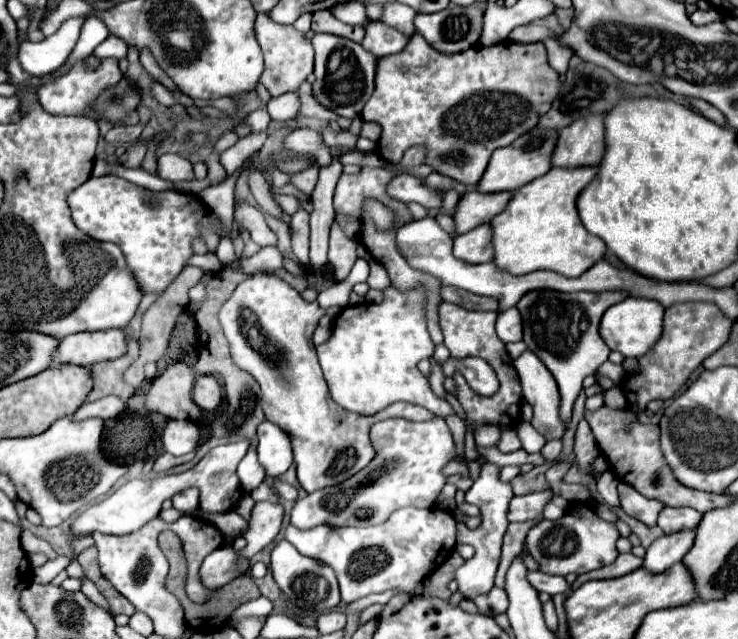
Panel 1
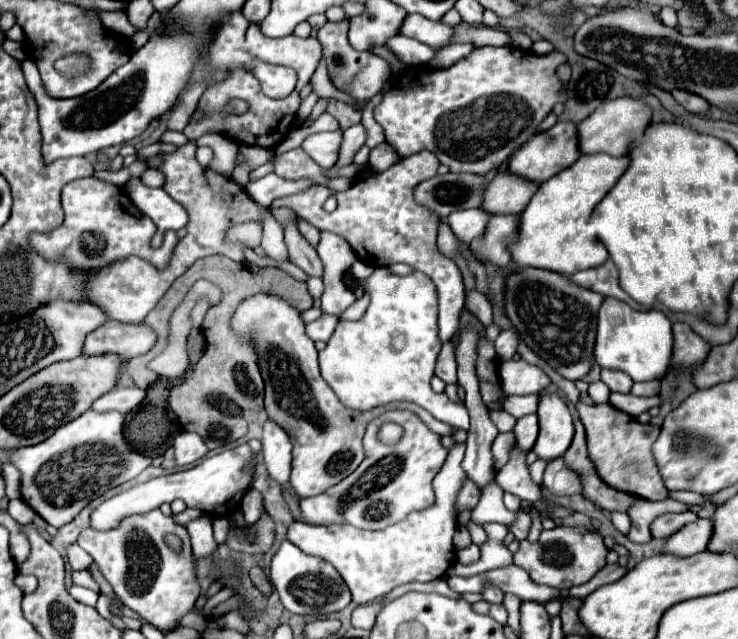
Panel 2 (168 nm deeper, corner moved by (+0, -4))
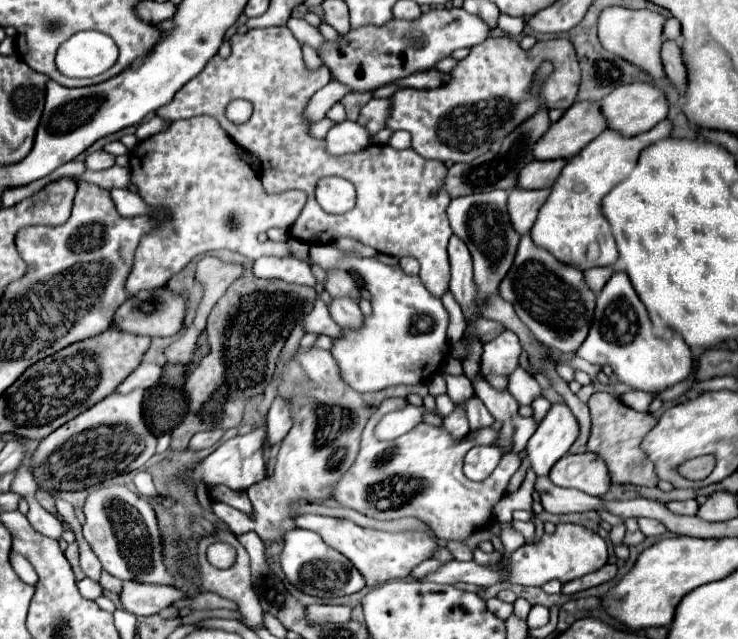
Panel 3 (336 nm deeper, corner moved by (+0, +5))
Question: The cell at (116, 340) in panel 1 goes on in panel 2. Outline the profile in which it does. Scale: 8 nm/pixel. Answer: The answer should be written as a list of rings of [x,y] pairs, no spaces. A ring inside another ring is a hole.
[[[107,321],[87,335],[85,355],[115,353],[125,359],[145,355],[157,343],[157,333],[147,323],[119,323]]]

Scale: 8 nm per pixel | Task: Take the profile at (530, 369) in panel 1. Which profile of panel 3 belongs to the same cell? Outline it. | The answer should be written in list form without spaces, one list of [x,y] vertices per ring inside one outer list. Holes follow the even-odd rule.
[[[553,404],[535,434],[527,442],[531,468],[537,476],[547,476],[551,466],[567,454],[579,434],[579,424],[567,404]]]

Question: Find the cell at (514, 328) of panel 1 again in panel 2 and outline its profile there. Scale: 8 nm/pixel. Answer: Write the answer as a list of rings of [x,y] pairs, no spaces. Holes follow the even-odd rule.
[[[513,329],[501,331],[495,341],[495,355],[499,361],[509,361],[517,353],[517,333]]]

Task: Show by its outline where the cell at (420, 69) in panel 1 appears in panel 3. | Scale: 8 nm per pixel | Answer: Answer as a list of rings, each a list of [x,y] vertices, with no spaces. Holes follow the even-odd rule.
[[[491,36],[483,44],[477,44],[471,48],[467,58],[459,60],[457,66],[449,72],[449,82],[433,88],[433,90],[415,90],[415,88],[401,88],[397,90],[391,100],[391,112],[387,118],[389,130],[407,130],[411,134],[411,148],[419,152],[425,158],[435,158],[441,162],[471,162],[483,152],[489,150],[489,146],[495,140],[503,140],[507,134],[511,134],[523,120],[531,118],[539,108],[561,108],[567,110],[577,96],[581,82],[579,74],[579,62],[575,56],[575,48],[567,38],[555,38],[547,42],[537,42],[531,50],[519,48],[519,42],[511,36]],[[551,62],[553,72],[547,78],[547,82],[541,84],[539,92],[533,92],[533,78],[539,68],[539,64]]]

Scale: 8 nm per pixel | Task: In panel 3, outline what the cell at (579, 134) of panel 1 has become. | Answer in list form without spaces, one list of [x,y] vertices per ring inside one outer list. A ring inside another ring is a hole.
[[[633,82],[633,84],[623,84],[623,86],[615,88],[615,92],[607,94],[599,102],[599,108],[601,108],[603,118],[607,120],[607,128],[619,132],[625,138],[631,138],[631,136],[651,130],[655,124],[659,124],[667,116],[665,94],[659,88],[645,84],[645,82]]]

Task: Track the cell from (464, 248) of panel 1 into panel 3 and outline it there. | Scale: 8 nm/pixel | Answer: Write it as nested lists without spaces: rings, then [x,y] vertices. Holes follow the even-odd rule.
[[[511,188],[509,200],[507,200],[507,214],[509,214],[511,226],[515,228],[515,232],[519,232],[519,236],[525,236],[531,230],[537,218],[537,210],[545,202],[547,194],[549,190]]]

